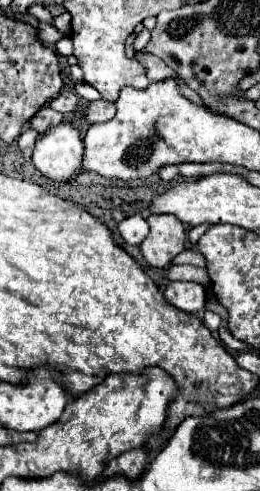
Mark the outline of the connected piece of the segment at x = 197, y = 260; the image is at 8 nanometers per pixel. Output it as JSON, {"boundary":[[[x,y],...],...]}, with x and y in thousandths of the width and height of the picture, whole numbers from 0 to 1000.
{"boundary":[[[704,509],[665,525],[665,538],[742,538],[742,542],[788,542],[788,525],[758,509]]]}

